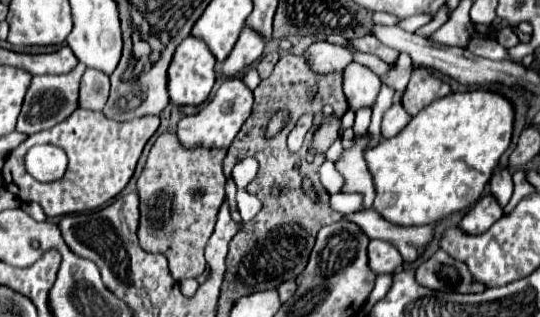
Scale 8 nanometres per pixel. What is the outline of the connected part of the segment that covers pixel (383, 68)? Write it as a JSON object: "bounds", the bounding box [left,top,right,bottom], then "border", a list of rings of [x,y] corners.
{"bounds":[354,52,394,77],"border":[[[354,52],[354,60],[370,68],[379,77],[383,77],[394,66],[369,53]]]}

